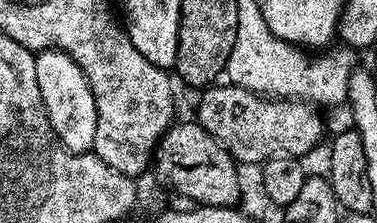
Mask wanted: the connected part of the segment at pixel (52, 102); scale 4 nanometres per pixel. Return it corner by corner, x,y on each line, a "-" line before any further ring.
41,50
35,55
35,59
38,92
42,92
42,104
46,104
46,116
57,142
71,154
89,153
94,147
98,112
88,78
82,68
78,68
75,60
60,50

